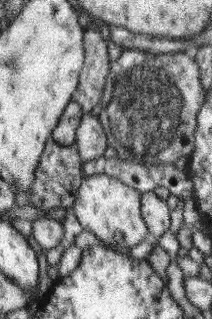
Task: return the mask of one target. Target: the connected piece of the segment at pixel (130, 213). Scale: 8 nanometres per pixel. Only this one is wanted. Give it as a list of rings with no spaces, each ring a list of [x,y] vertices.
[[[105,171],[84,177],[77,191],[75,204],[71,208],[74,209],[82,228],[95,234],[106,246],[131,248],[141,244],[147,236],[147,228],[139,212],[139,198],[143,197],[139,196],[137,190]]]

